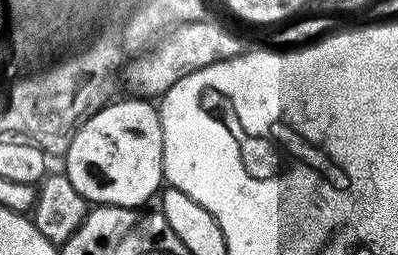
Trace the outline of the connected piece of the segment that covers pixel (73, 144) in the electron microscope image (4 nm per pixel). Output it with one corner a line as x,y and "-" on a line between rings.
128,99
132,101
116,101
113,105
101,104
91,115
84,118
79,129
77,129
71,141
66,146
66,152
63,154
64,166
62,172
67,178
69,184
72,185
74,191
78,195
82,195
85,201
91,203
93,206
97,205
113,205
114,207
122,207
123,209
139,210
140,205
144,205
148,200
155,198
161,192
162,180
165,178
166,170
164,167
164,156
162,155
162,129
160,127
160,114
157,106
148,99

